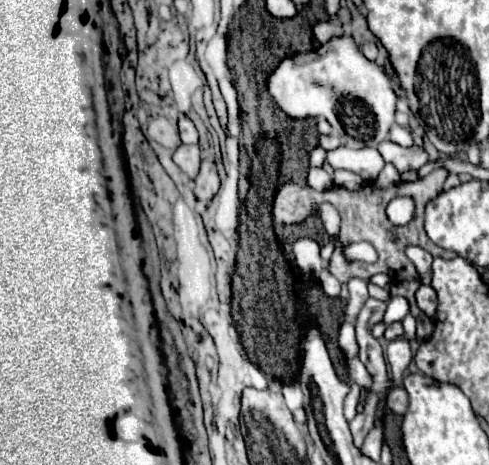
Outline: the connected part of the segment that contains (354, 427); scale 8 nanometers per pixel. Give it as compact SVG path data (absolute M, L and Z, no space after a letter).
M366 391L364 411L358 413L358 415L350 421L350 433L352 433L352 439L354 439L354 445L356 445L356 447L362 447L368 431L374 427L376 403L378 403L378 397L376 397L372 391Z

